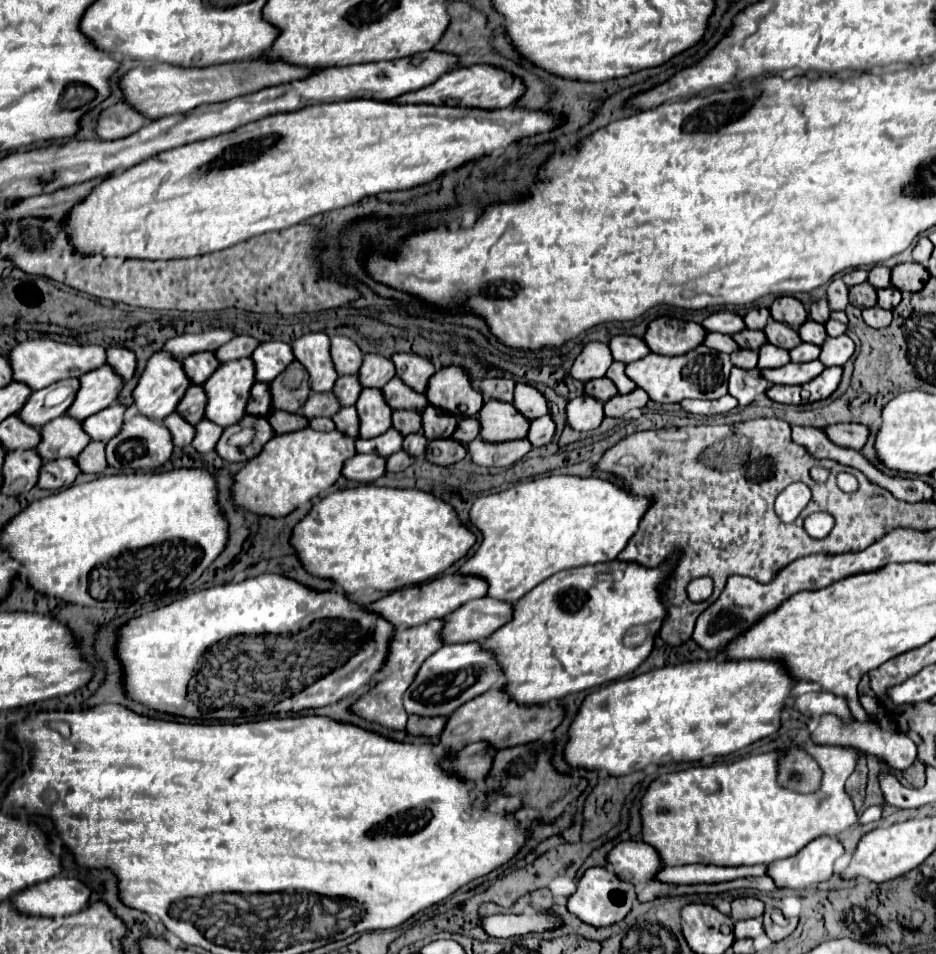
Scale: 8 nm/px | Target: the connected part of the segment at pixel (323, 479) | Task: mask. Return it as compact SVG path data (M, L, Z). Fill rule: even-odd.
M312 428L272 436L272 440L264 444L260 456L248 460L232 476L234 506L256 516L288 516L292 510L302 506L306 500L318 496L340 478L344 462L356 454L354 442L354 438L348 438L338 430L316 432Z

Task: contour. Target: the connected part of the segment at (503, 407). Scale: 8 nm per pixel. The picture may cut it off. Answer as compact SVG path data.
M488 400L484 402L480 414L480 436L482 440L488 442L504 442L504 440L518 440L518 438L526 438L528 434L528 426L530 422L516 412L516 408L512 404L506 402L498 402L498 400Z

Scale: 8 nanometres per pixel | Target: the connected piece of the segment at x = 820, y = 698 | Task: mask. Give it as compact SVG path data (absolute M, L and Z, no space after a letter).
M808 692L794 698L796 708L808 716L808 718L820 718L824 714L834 714L842 722L854 722L854 716L848 708L848 702L842 700L842 696L836 696L832 692Z

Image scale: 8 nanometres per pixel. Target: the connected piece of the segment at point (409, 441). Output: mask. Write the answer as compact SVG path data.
M418 432L418 434L410 434L410 436L406 436L402 448L404 448L410 456L418 458L418 456L422 456L422 454L426 452L426 444L428 444L428 440Z

